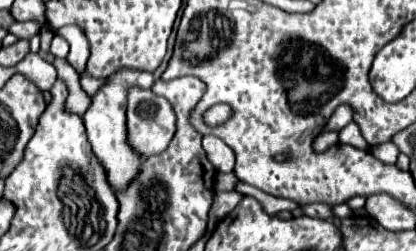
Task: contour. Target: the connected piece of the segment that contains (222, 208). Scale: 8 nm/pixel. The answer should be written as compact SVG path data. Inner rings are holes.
M230 191L230 193L216 193L214 195L214 207L210 209L210 221L208 221L208 231L212 233L216 223L230 213L238 203L242 201L242 195L238 191Z

